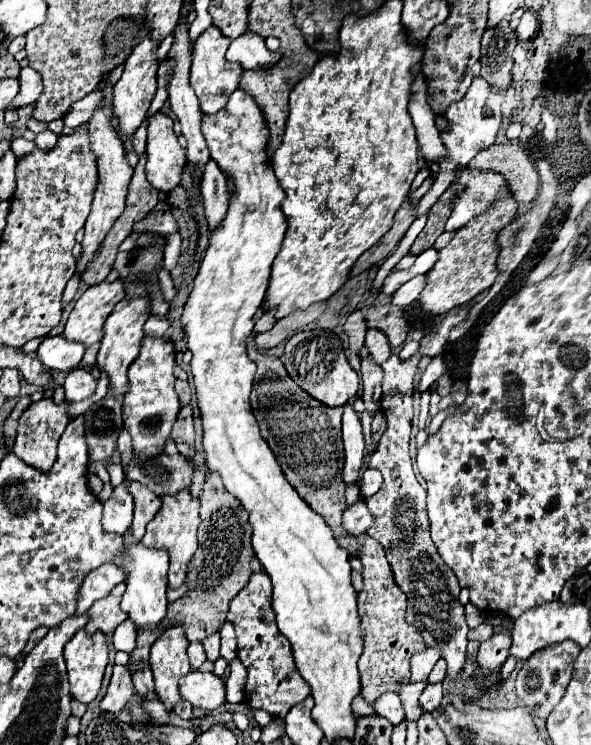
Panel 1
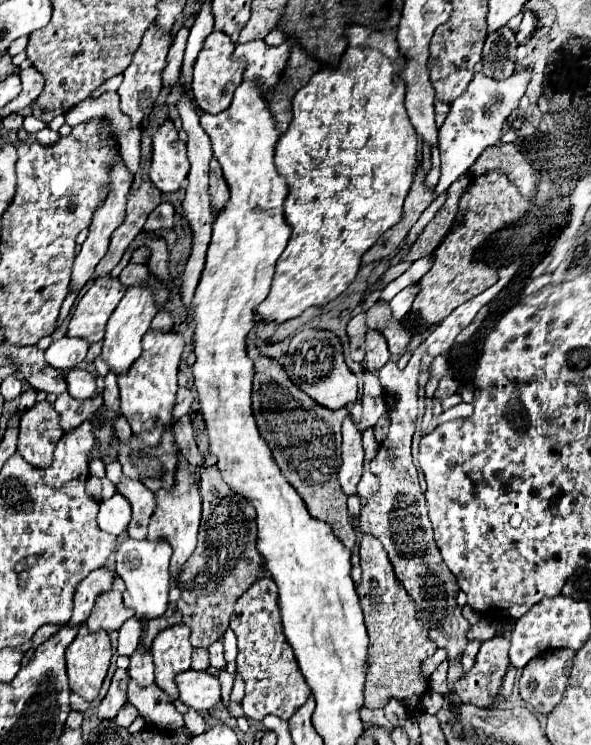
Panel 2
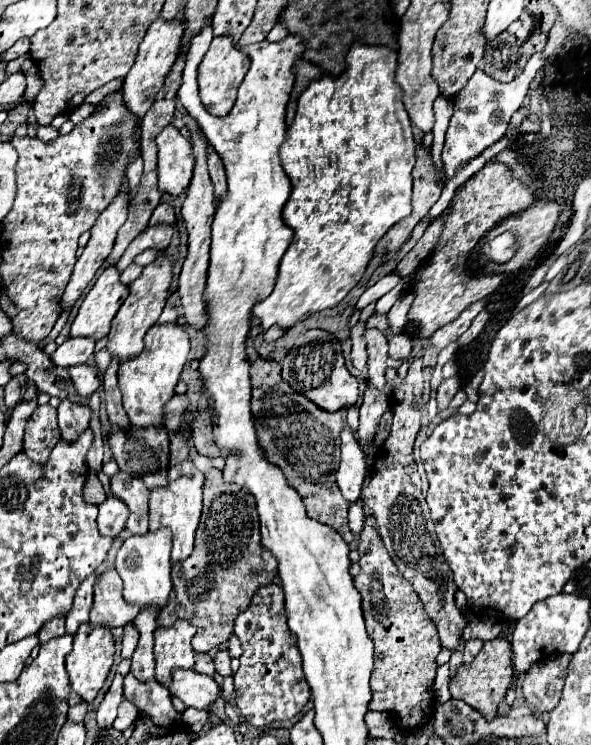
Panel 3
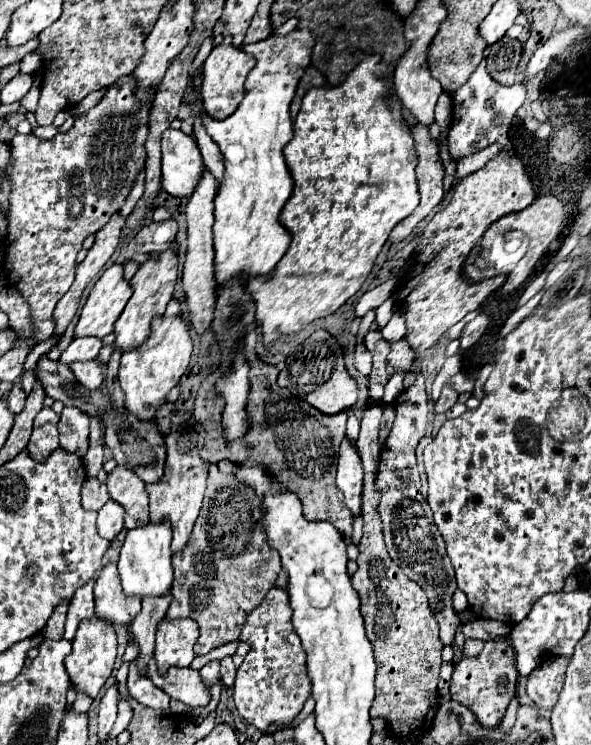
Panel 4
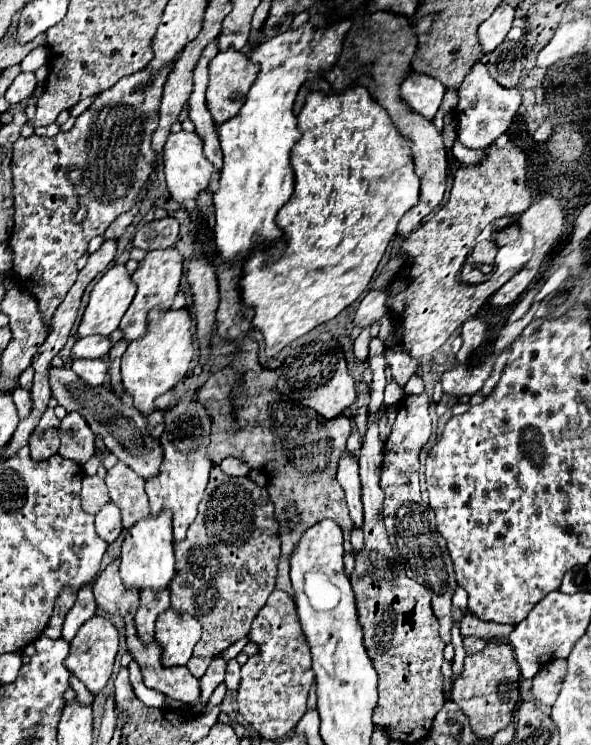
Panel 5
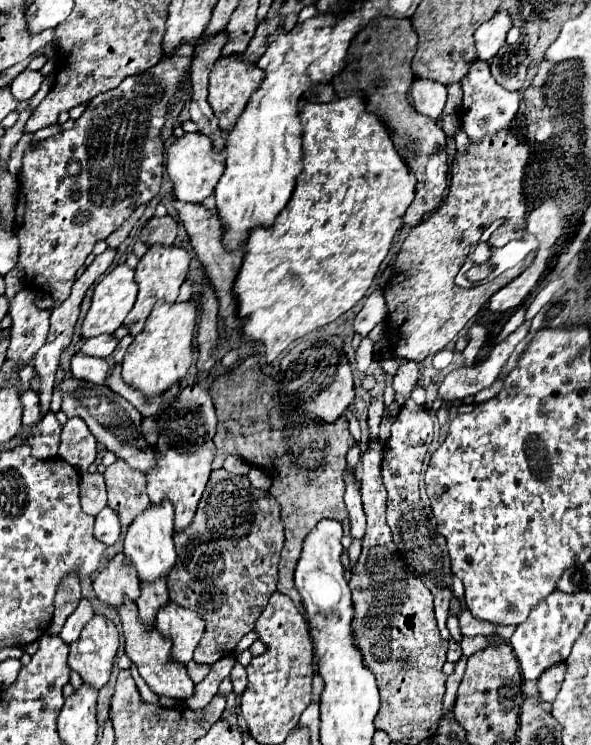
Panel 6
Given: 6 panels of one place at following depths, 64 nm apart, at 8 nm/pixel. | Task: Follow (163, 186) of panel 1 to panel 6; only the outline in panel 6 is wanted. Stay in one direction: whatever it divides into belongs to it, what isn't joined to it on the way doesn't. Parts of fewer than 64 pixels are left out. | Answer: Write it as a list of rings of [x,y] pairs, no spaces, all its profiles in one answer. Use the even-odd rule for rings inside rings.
[[[194,132],[194,134],[184,134],[180,138],[176,138],[176,142],[168,148],[166,152],[166,172],[172,180],[174,186],[174,196],[182,202],[192,202],[192,204],[200,204],[202,200],[206,200],[212,192],[216,182],[220,180],[222,172],[224,172],[224,162],[216,162],[212,158],[212,142],[208,136]]]

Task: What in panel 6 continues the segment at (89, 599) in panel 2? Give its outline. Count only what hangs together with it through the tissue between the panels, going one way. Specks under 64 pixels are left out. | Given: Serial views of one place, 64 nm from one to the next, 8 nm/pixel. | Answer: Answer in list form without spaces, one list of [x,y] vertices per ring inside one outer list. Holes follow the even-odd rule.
[[[80,598],[80,604],[78,608],[68,616],[62,632],[60,632],[60,638],[66,642],[66,644],[72,644],[78,636],[80,636],[80,630],[84,628],[84,624],[94,616],[94,610],[92,610],[92,602],[88,602],[88,598]]]

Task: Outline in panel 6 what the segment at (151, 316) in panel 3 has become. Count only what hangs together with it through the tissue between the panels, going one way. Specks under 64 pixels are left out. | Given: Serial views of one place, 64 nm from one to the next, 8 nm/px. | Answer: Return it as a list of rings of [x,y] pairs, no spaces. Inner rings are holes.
[[[156,244],[156,246],[152,246],[152,248],[148,248],[148,252],[140,258],[140,262],[138,262],[138,266],[136,266],[136,276],[134,276],[136,284],[140,286],[138,298],[136,298],[134,308],[128,312],[128,316],[126,316],[126,320],[124,320],[124,326],[128,328],[128,332],[130,332],[132,338],[142,332],[144,322],[146,322],[146,318],[148,318],[148,314],[150,314],[150,310],[152,310],[152,306],[154,306],[156,302],[160,302],[160,300],[164,300],[164,302],[174,302],[174,300],[176,300],[182,282],[186,280],[188,266],[190,266],[190,256],[188,256],[188,252],[186,252],[184,248],[176,248],[176,246],[168,246],[168,248],[166,248],[166,246]]]

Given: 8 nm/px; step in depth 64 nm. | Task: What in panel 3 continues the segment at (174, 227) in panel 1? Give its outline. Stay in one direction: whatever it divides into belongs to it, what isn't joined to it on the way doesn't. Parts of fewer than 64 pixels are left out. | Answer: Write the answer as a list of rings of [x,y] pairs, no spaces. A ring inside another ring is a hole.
[[[160,204],[152,218],[150,218],[150,226],[158,226],[158,224],[174,224],[176,216],[174,216],[174,208],[170,204]]]

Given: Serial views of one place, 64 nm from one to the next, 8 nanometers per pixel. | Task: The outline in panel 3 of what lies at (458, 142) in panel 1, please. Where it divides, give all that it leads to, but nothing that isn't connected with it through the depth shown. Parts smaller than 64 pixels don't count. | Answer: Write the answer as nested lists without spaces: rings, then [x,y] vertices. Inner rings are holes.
[[[534,54],[524,66],[524,72],[518,74],[512,82],[496,82],[484,70],[474,72],[468,84],[454,98],[454,114],[450,118],[450,124],[446,130],[446,142],[442,150],[444,184],[448,184],[462,166],[466,166],[470,160],[480,156],[488,146],[492,146],[504,136],[512,114],[522,106],[528,94],[528,84],[532,82],[532,78],[536,76],[542,64],[544,64],[544,54]]]

